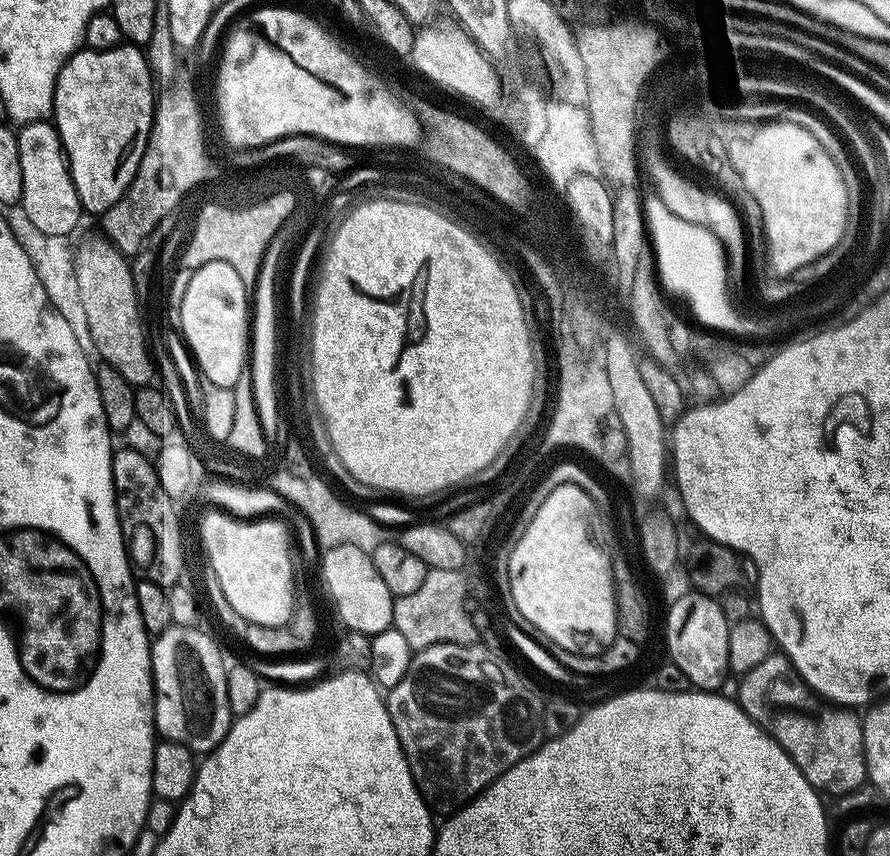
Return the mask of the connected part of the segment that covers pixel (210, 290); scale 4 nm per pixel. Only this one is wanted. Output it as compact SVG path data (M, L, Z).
M206 262L187 277L187 282L178 313L183 342L194 360L196 356L197 366L204 371L203 379L231 389L250 356L250 290L227 262Z

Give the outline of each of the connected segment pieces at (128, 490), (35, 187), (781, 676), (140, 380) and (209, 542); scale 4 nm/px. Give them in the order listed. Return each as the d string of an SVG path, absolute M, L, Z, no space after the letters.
M117 447L112 454L112 481L116 491L116 513L120 519L120 529L124 535L124 543L128 546L131 563L140 568L145 577L153 580L160 588L169 589L181 583L184 572L184 540L180 537L180 520L176 517L177 505L162 490L162 482L156 473L155 463L145 453L131 447Z
M36 120L25 124L16 132L16 141L18 158L22 158L22 198L19 205L25 208L27 217L42 234L71 237L72 231L80 224L82 209L55 123Z
M783 654L768 656L766 662L760 662L754 670L741 675L739 680L740 707L754 723L759 724L765 732L774 737L778 746L786 750L786 754L792 756L792 761L796 763L798 770L802 770L802 774L813 788L828 791L833 797L839 798L846 792L855 792L865 783L868 764L864 761L864 726L861 717L855 711L844 706L829 706L808 690L803 690L804 692L796 696L796 684L798 685L796 667Z
M99 238L93 244L75 249L78 287L84 313L89 323L86 331L93 338L98 357L111 364L126 382L134 386L148 386L152 380L152 360L148 357L148 340L144 337L144 324L140 321L140 304L132 277L132 265L123 252L107 239Z
M208 510L200 520L200 544L204 547L206 563L214 566L218 586L230 606L248 624L286 624L293 613L293 553L288 552L288 532L276 518L239 519L223 510Z

